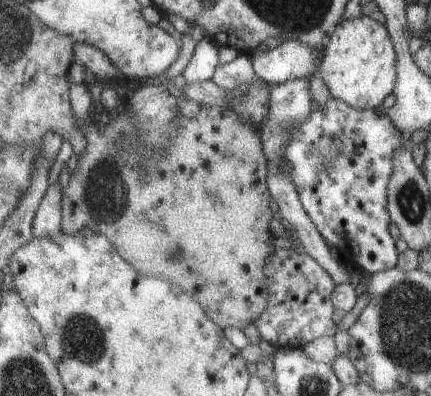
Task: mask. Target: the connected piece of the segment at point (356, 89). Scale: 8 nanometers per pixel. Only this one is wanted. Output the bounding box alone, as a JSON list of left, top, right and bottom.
[318,16,398,109]

